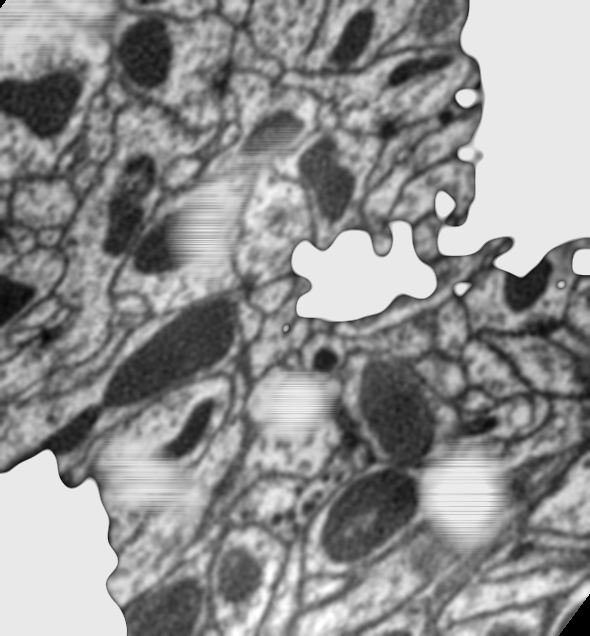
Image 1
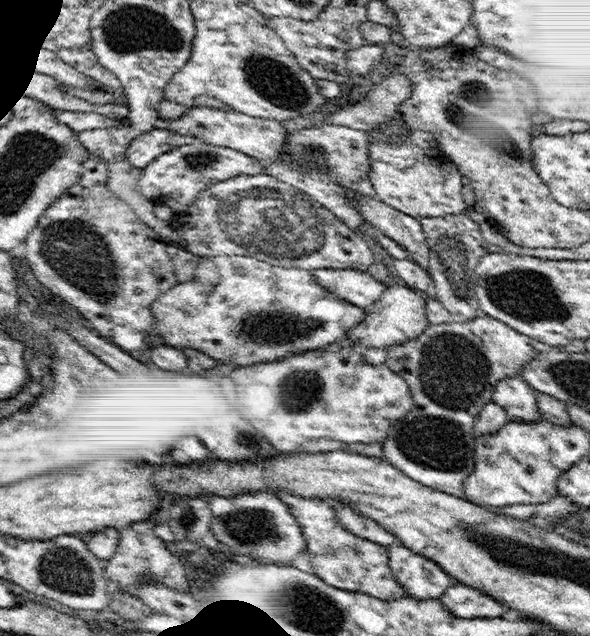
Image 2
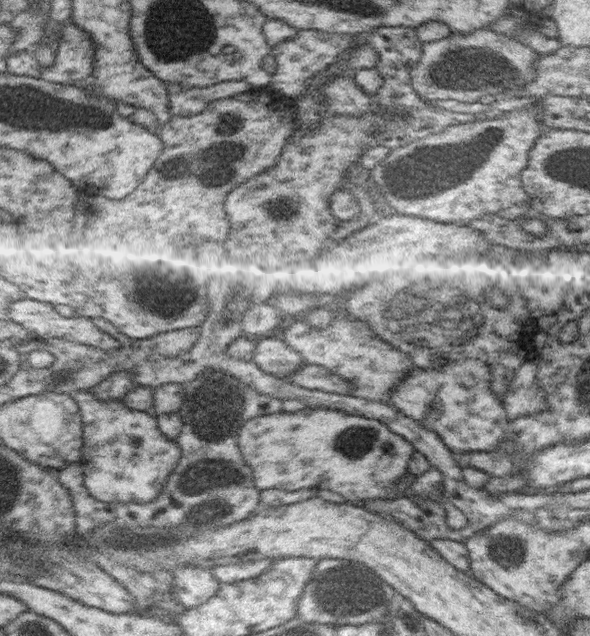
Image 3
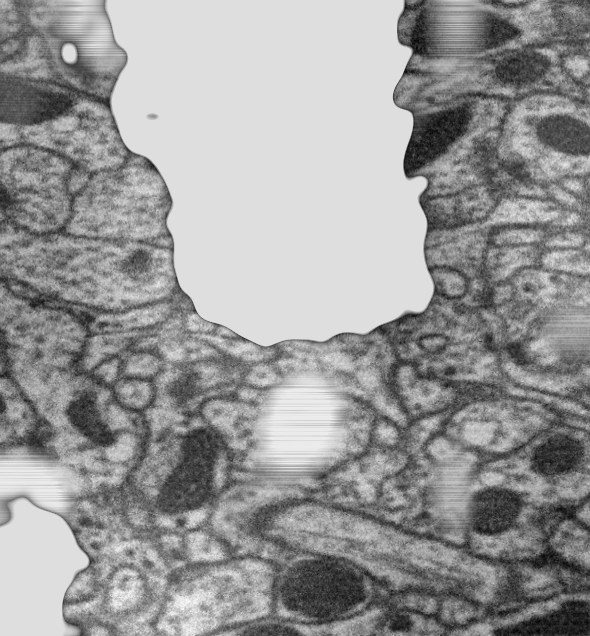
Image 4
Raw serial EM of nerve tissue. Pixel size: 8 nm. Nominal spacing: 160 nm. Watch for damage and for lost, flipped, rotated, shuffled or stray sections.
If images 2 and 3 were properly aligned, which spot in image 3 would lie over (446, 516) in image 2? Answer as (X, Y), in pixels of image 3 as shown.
(177, 536)

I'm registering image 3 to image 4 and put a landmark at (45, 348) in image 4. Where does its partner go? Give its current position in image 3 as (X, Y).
(96, 362)

